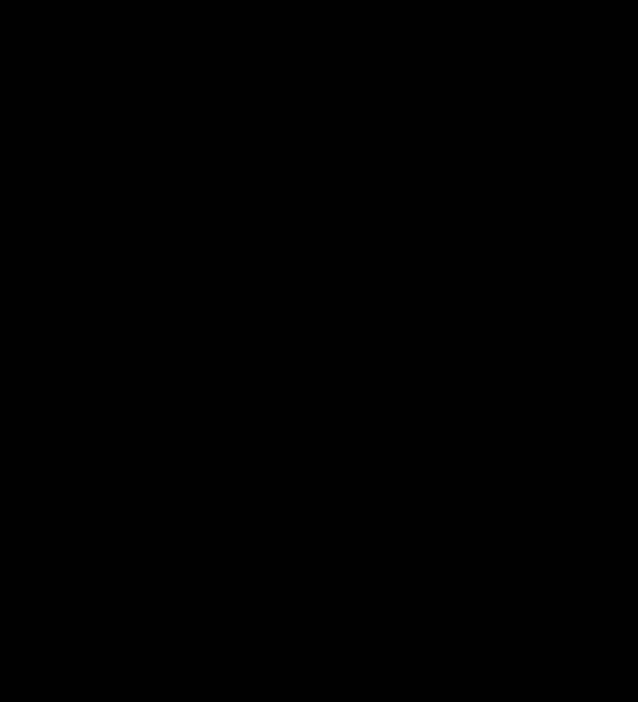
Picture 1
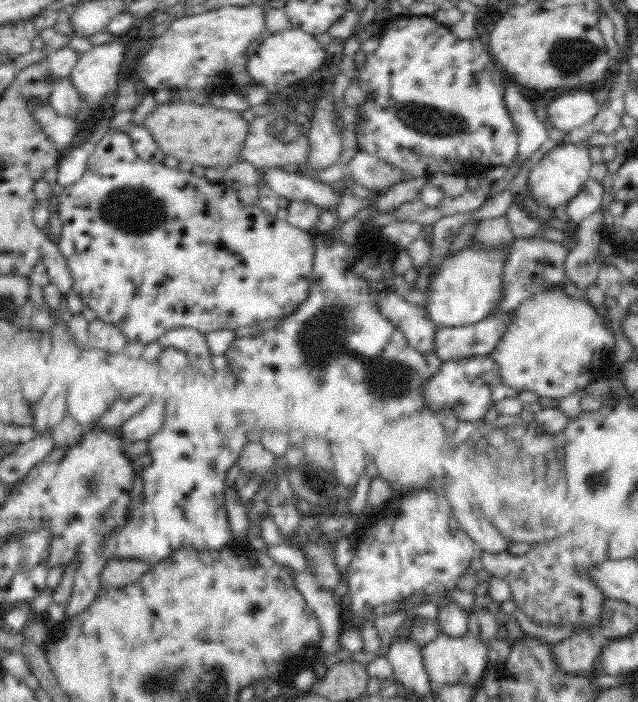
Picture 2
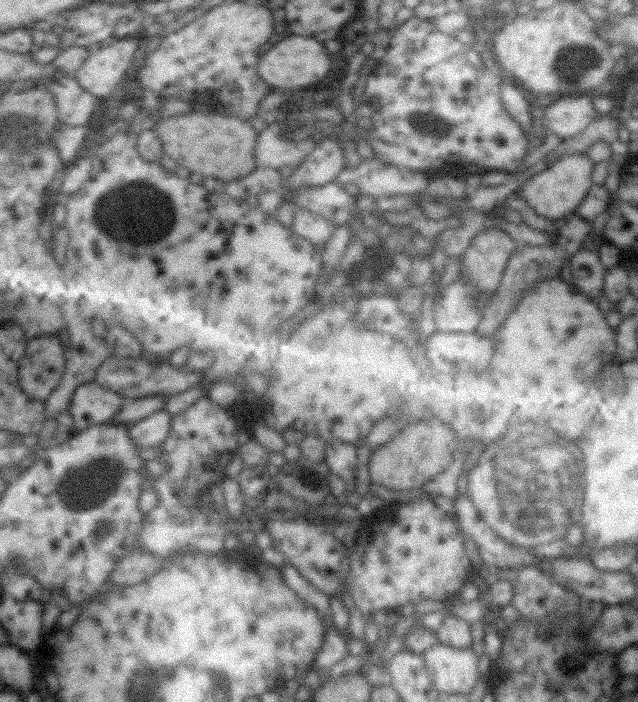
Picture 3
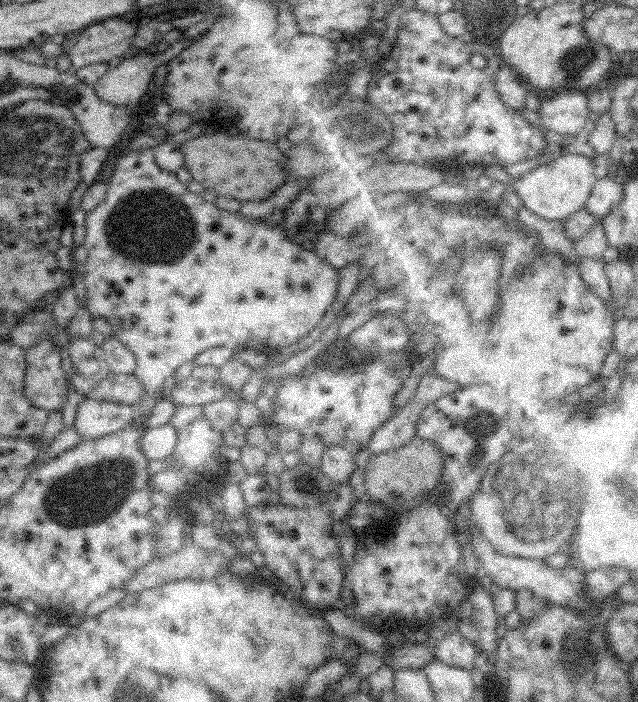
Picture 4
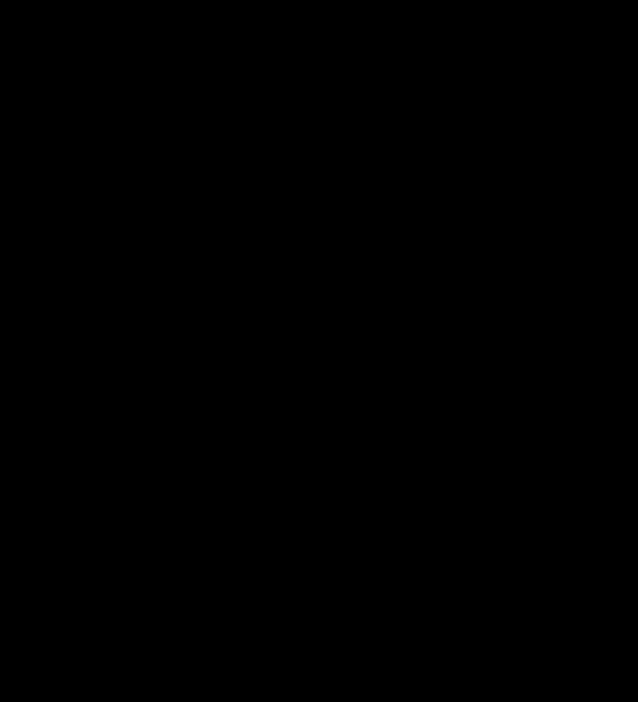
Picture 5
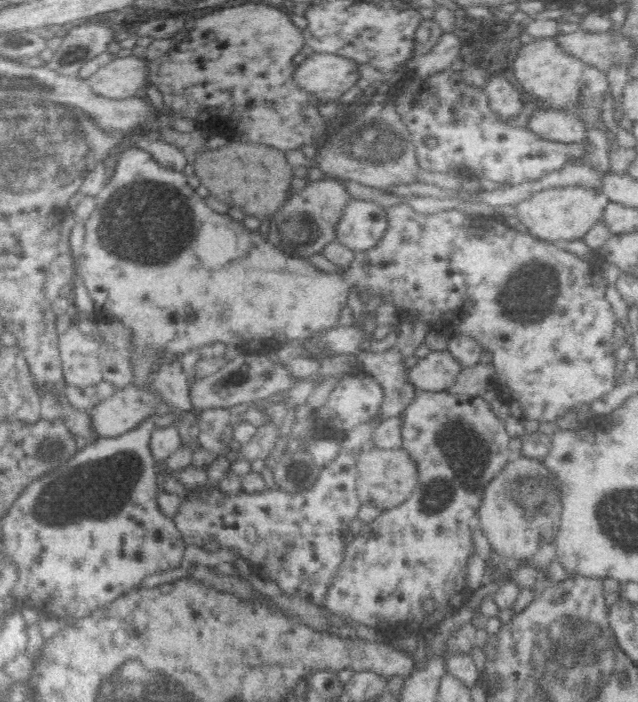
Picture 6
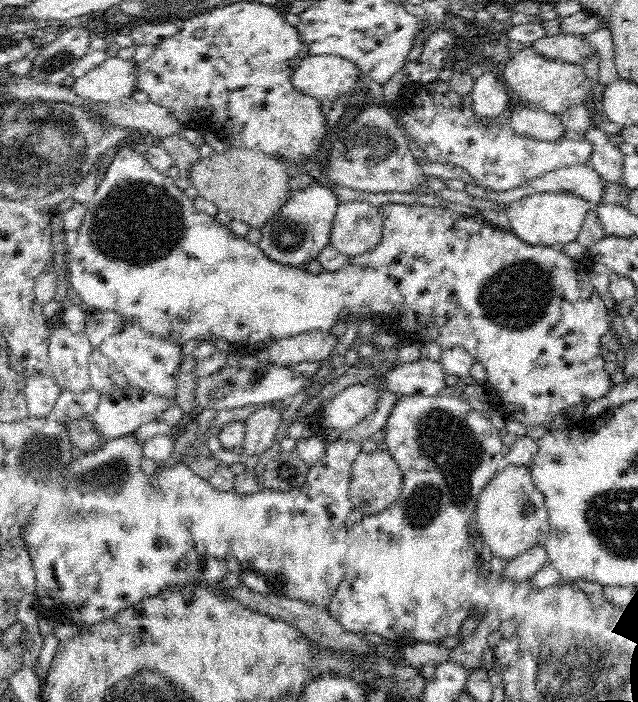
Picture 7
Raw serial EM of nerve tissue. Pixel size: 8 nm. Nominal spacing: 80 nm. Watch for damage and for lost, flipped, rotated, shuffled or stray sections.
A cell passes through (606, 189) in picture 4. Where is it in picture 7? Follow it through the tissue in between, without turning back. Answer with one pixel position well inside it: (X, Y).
(618, 221)

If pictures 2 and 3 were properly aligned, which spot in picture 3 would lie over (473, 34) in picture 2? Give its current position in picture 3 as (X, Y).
(475, 34)

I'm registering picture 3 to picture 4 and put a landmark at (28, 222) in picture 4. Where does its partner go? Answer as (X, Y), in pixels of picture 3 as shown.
(12, 211)

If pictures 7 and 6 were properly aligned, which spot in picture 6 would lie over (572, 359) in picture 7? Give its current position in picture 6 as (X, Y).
(582, 362)

